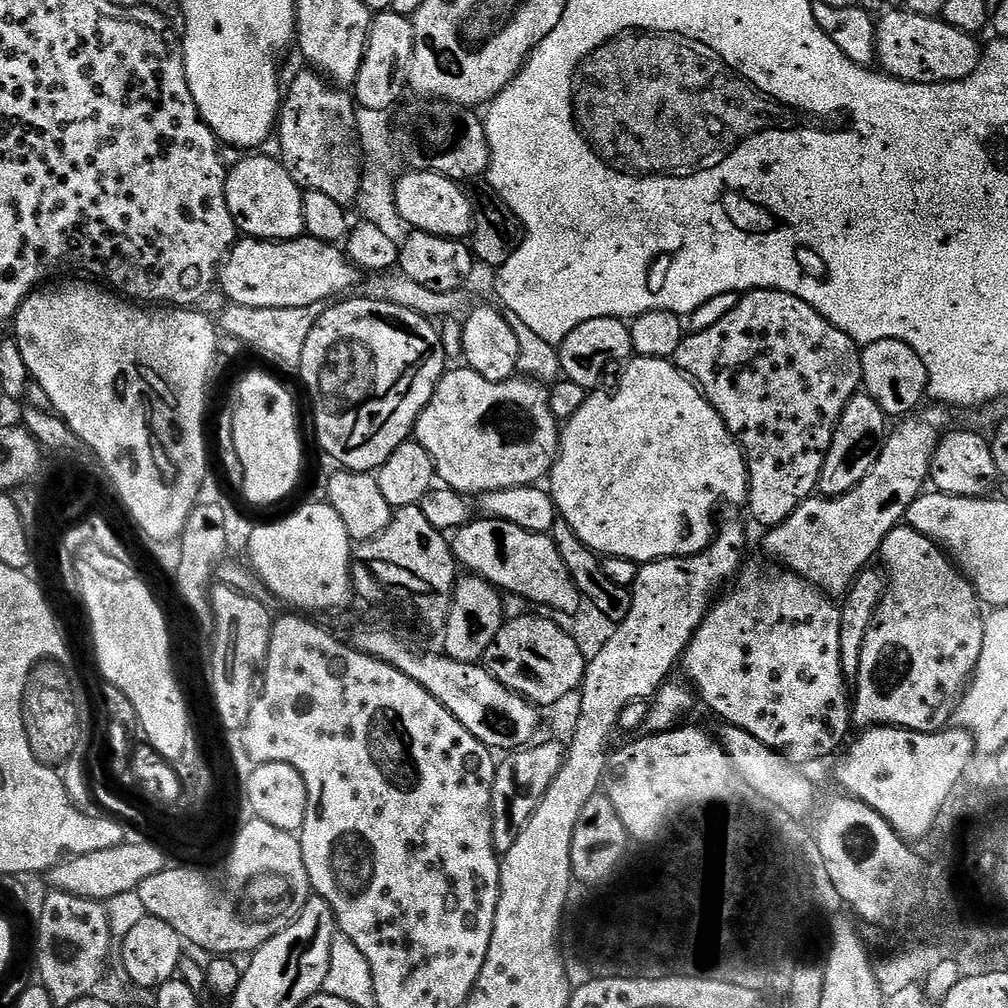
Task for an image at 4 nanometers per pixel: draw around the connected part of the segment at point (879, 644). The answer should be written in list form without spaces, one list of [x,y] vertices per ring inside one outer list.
[[[899,528],[891,532],[884,540],[880,551],[880,560],[884,562],[883,567],[886,571],[887,586],[885,596],[876,611],[875,618],[872,621],[871,629],[867,632],[863,640],[862,654],[859,655],[859,666],[855,673],[856,688],[854,684],[854,703],[850,708],[850,720],[853,725],[856,724],[860,730],[867,730],[877,726],[891,726],[894,728],[908,728],[911,732],[939,732],[949,727],[954,713],[959,705],[960,697],[965,691],[964,683],[973,679],[976,671],[976,663],[982,654],[982,638],[984,637],[984,616],[982,601],[976,595],[975,588],[969,584],[968,579],[956,566],[951,559],[945,554],[939,545],[932,540],[925,538],[920,533],[914,533],[909,528]]]

